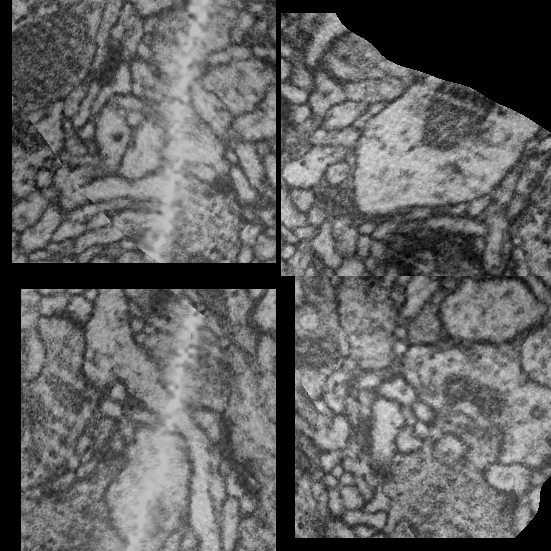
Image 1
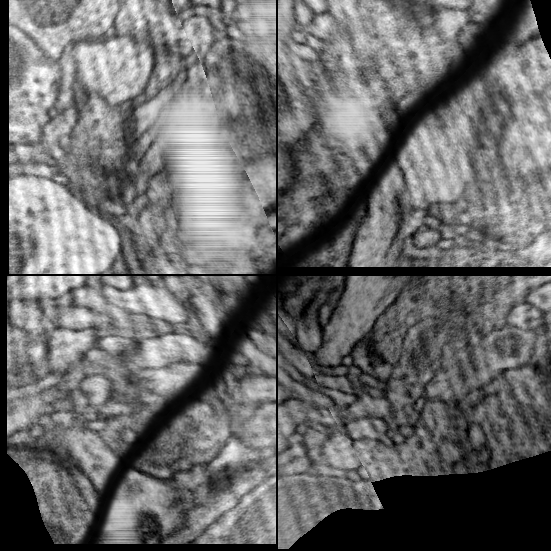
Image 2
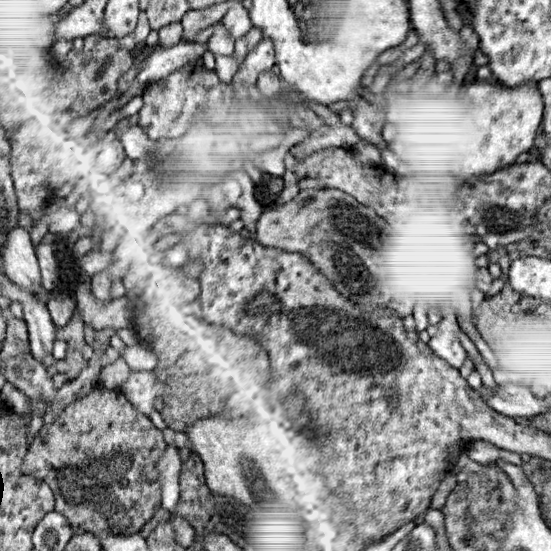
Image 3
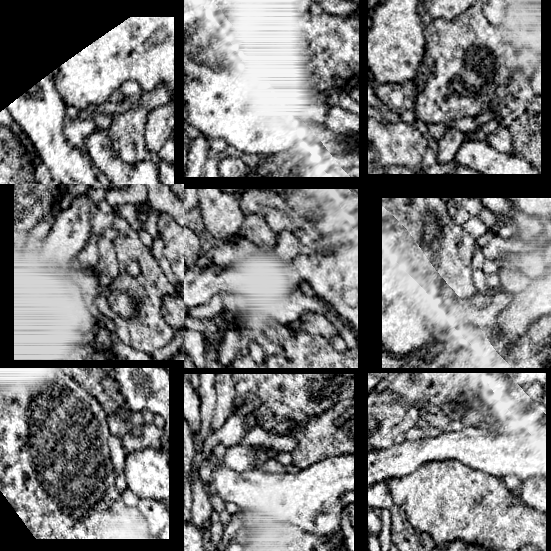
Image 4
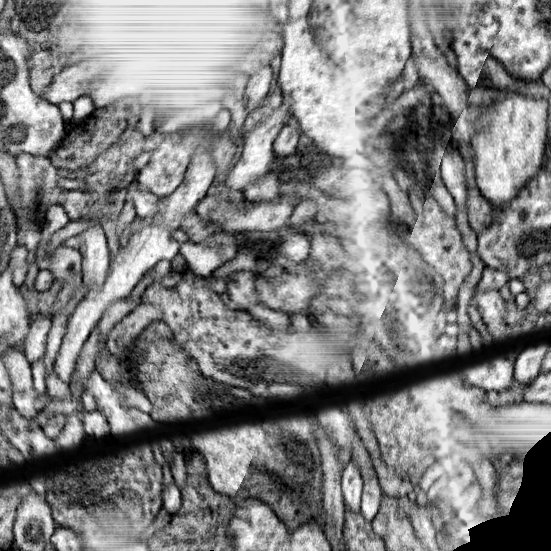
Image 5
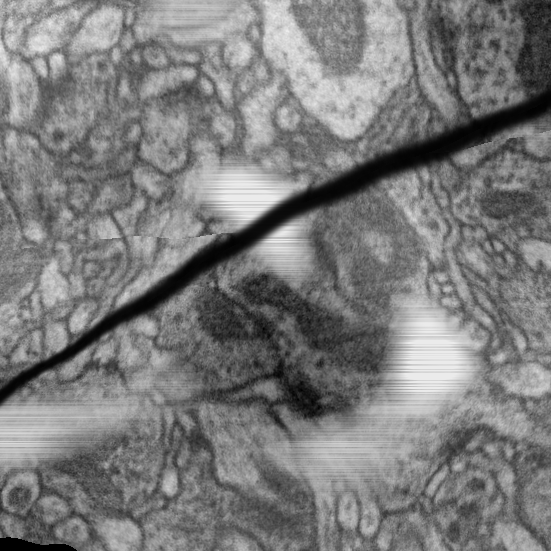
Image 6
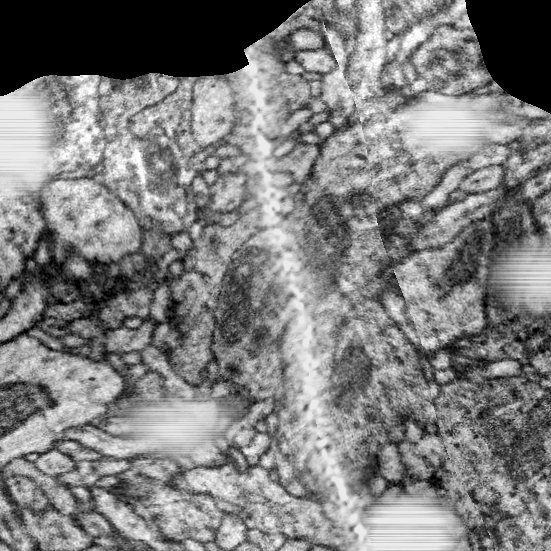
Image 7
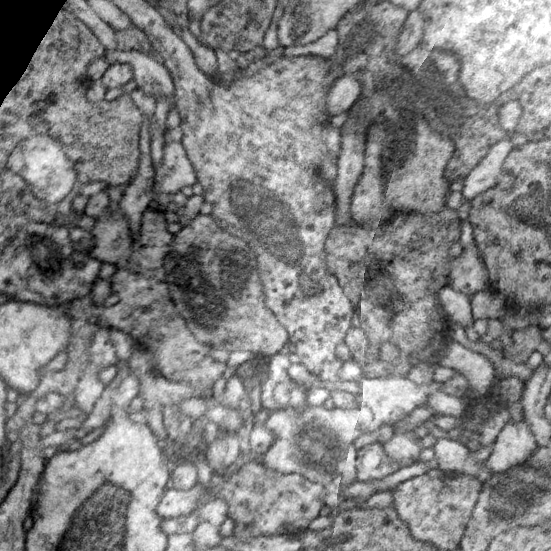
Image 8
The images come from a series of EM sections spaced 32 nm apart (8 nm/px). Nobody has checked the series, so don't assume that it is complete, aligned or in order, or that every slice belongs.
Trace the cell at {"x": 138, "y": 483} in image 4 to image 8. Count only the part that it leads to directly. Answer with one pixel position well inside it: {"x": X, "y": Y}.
{"x": 515, "y": 445}

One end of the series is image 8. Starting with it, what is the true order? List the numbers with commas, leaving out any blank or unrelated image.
8, 3, 7, 6, 5, 1, 2, 4

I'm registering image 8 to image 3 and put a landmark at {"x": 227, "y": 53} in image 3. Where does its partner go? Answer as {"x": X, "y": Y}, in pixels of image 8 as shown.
{"x": 207, "y": 524}

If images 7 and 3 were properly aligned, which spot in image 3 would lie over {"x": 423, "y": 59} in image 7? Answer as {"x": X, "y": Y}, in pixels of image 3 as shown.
{"x": 495, "y": 481}

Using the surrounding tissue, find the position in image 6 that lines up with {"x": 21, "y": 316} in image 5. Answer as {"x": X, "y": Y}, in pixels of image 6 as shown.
{"x": 68, "y": 298}

